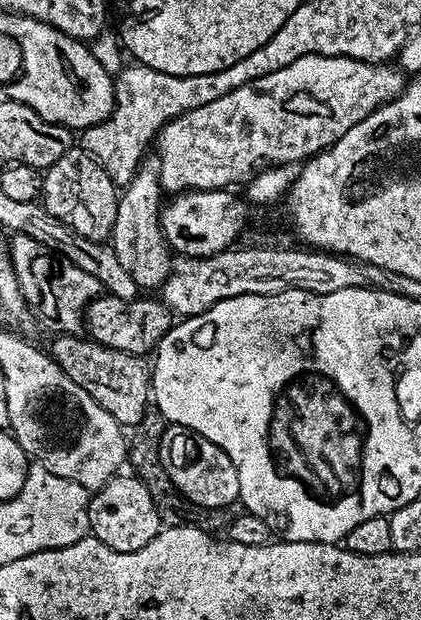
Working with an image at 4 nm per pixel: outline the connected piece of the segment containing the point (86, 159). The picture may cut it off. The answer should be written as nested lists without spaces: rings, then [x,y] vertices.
[[[71,147],[56,163],[45,170],[42,177],[40,203],[60,223],[67,225],[76,235],[89,241],[105,242],[114,226],[120,193],[114,181],[89,153]]]

